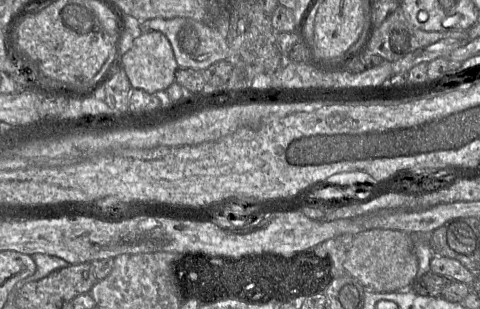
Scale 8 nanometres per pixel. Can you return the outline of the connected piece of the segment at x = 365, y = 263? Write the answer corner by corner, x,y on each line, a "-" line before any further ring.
370,229
354,235
345,254
346,273
364,288
376,292
394,292
410,288
418,271
418,259
413,252
413,237
392,229

